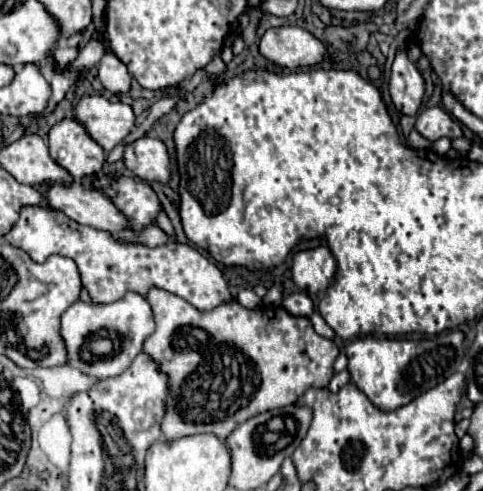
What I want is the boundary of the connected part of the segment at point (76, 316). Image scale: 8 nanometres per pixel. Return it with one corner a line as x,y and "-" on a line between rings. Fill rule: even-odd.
128,293
124,299
120,299
116,303
110,303
110,305
92,305
92,303
76,301
64,311
64,315
60,319
60,337
64,339
64,347
68,351
68,365
76,367
76,369
80,369
86,375
92,375
96,379
108,379
108,377
120,375
132,363
132,359
142,351
144,339
148,335
152,335
154,329
156,329
156,323
154,323
152,307
138,293
-
98,329
110,331
120,341
120,349
112,357
104,357
96,363
86,363
86,361
80,359
80,347
82,347
84,339
88,335
96,333

